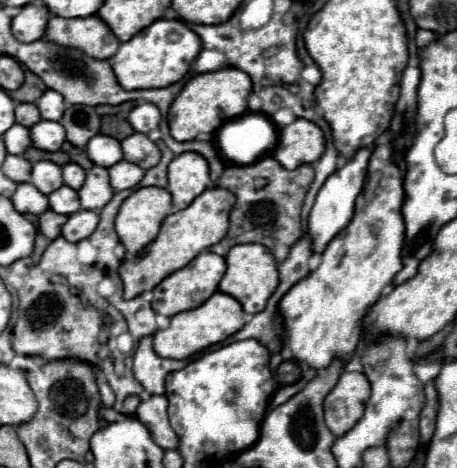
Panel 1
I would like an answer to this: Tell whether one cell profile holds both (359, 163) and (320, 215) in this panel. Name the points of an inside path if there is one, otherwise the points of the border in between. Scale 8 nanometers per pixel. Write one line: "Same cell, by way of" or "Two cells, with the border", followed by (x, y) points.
Same cell, by way of (320, 213)

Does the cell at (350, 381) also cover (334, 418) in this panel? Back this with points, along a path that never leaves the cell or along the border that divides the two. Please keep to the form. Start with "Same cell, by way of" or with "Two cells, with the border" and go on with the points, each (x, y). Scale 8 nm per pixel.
Same cell, by way of (330, 403)

